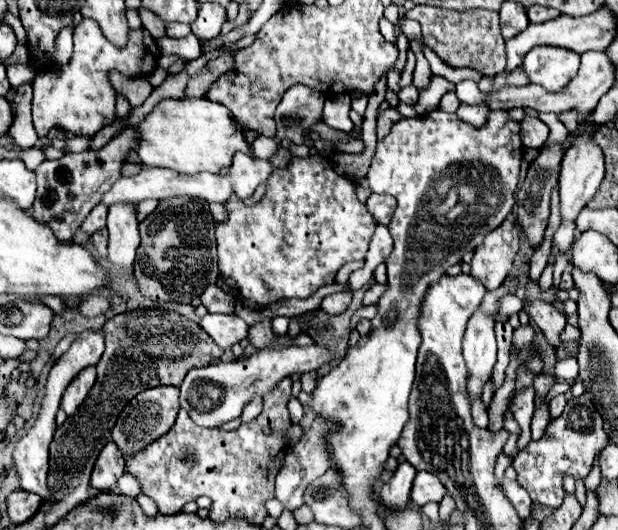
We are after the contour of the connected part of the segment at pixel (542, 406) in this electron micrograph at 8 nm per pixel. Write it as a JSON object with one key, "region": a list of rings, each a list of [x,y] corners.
{"region":[[[536,397],[536,413],[534,413],[534,419],[532,419],[532,439],[540,439],[544,429],[548,427],[550,423],[550,415],[548,415],[548,403],[546,399],[542,397]]]}

